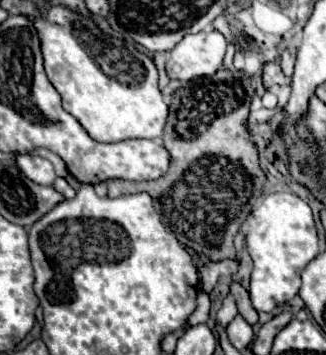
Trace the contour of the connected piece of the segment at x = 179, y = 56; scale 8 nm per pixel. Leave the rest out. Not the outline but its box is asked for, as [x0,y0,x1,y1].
[167,31,227,79]

